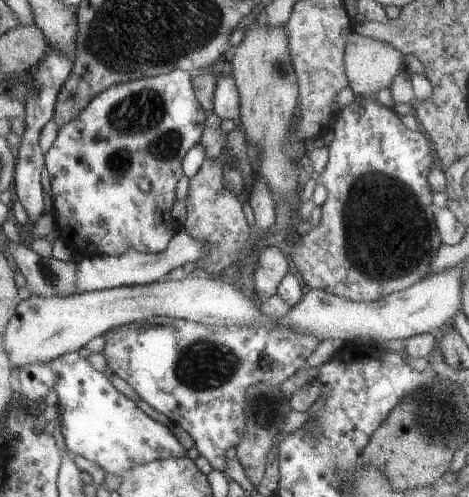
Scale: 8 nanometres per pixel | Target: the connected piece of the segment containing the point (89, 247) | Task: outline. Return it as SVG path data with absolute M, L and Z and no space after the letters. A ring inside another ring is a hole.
M173 69L171 72L163 73L154 77L141 77L116 85L111 85L103 92L97 94L81 109L75 119L70 120L62 127L51 143L51 146L44 152L44 167L50 180L52 198L52 216L57 228L57 237L64 240L64 243L72 254L79 258L97 258L97 256L118 257L126 252L131 246L138 253L160 253L165 250L170 235L169 224L171 220L171 204L175 200L175 184L182 176L181 163L185 153L198 142L201 136L205 112L197 102L191 86L192 79L189 73L181 69Z

